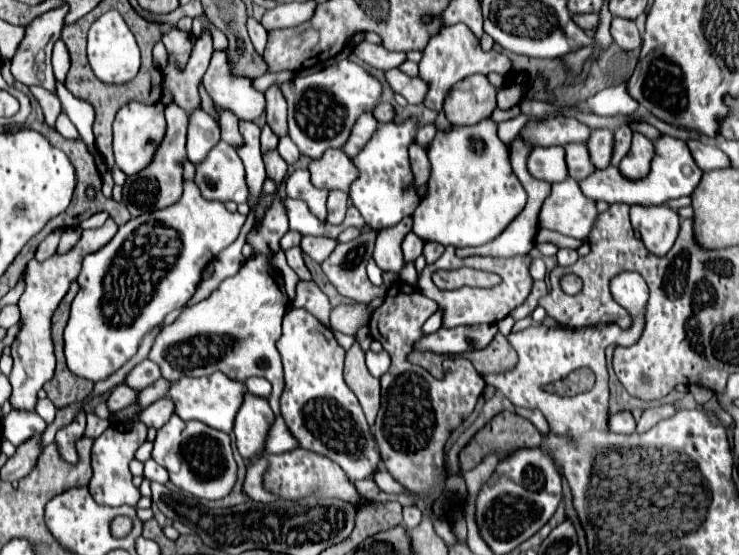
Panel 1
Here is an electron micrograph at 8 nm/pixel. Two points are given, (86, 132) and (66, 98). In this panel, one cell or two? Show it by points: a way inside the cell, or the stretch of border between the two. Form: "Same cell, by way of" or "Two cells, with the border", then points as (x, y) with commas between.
Same cell, by way of (79, 115)

